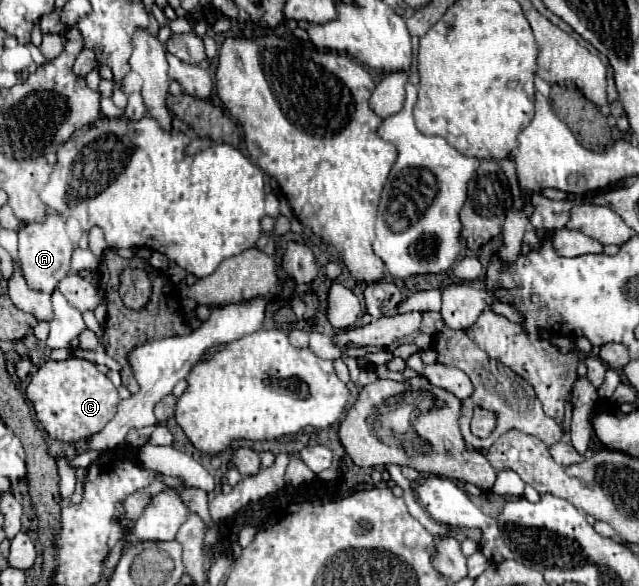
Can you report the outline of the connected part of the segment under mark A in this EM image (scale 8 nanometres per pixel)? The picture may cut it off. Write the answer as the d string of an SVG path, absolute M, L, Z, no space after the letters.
M61 214L47 216L45 222L33 222L19 230L19 260L23 264L23 274L27 286L41 292L53 292L57 282L69 274L69 260L73 252L71 241L77 242L75 248L88 248L89 234L81 230L79 222L74 218L67 218Z

